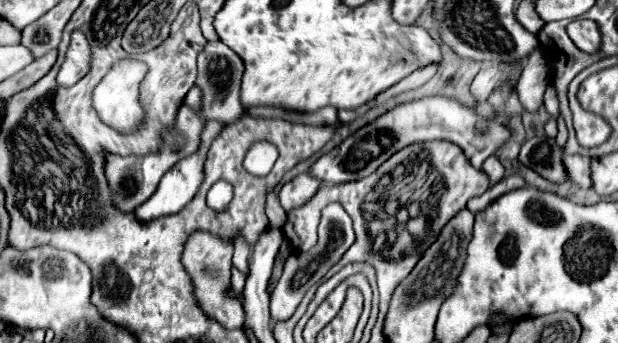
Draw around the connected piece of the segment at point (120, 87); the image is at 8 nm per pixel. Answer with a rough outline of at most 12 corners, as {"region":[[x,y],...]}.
{"region":[[126,57],[96,85],[104,123],[134,131],[144,111],[138,87],[146,63]]}

